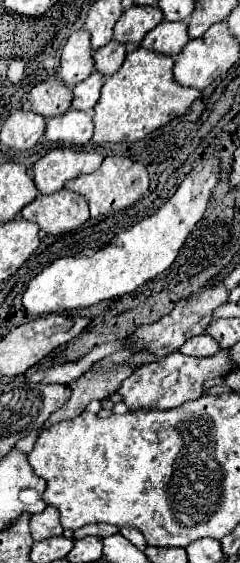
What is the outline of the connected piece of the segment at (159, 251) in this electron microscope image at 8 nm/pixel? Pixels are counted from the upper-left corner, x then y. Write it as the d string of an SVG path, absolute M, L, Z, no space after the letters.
M217 157L201 159L185 175L175 195L157 213L123 229L99 249L83 249L77 255L61 257L45 267L31 279L27 291L23 293L23 305L27 313L35 317L49 313L71 313L75 309L131 293L145 281L163 273L175 261L195 223L203 217L207 201L219 183L219 169L221 165Z

